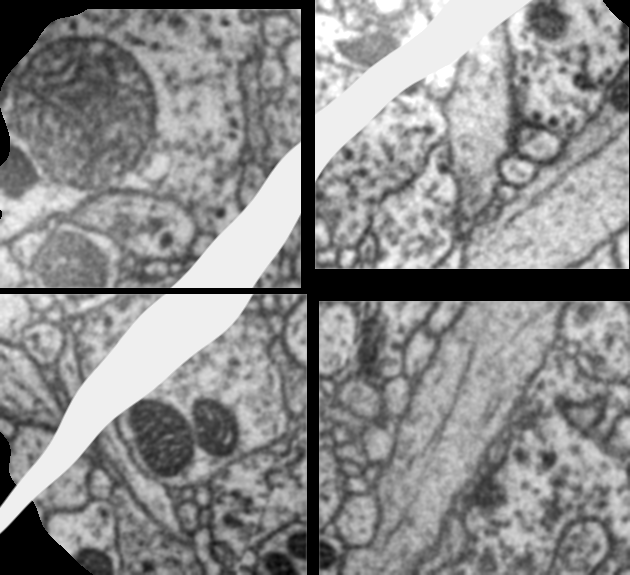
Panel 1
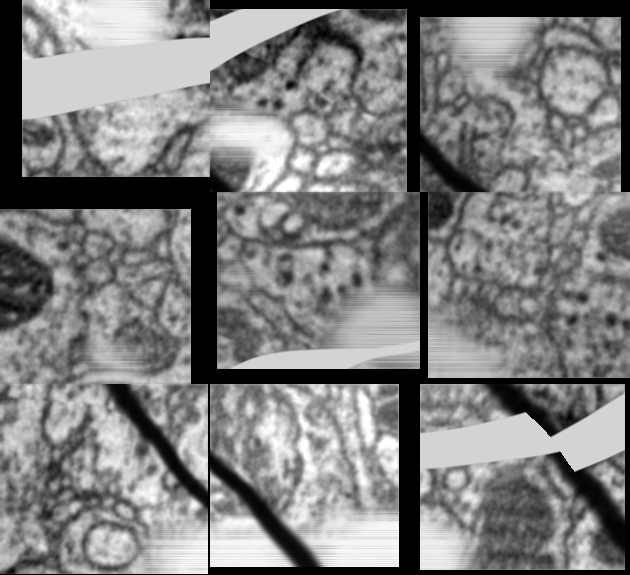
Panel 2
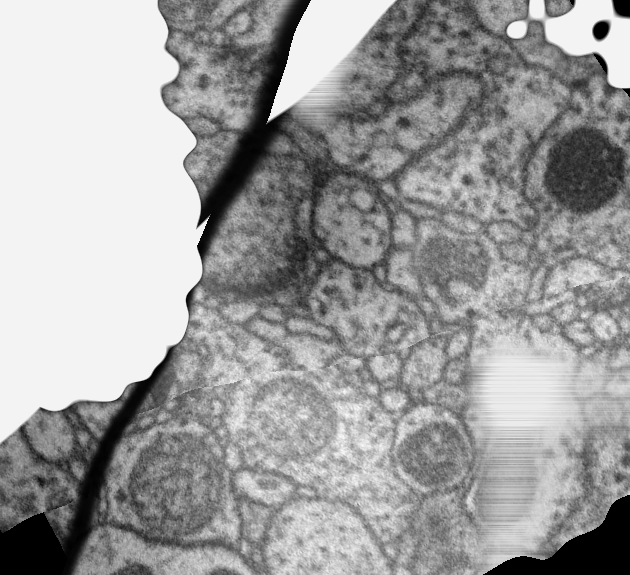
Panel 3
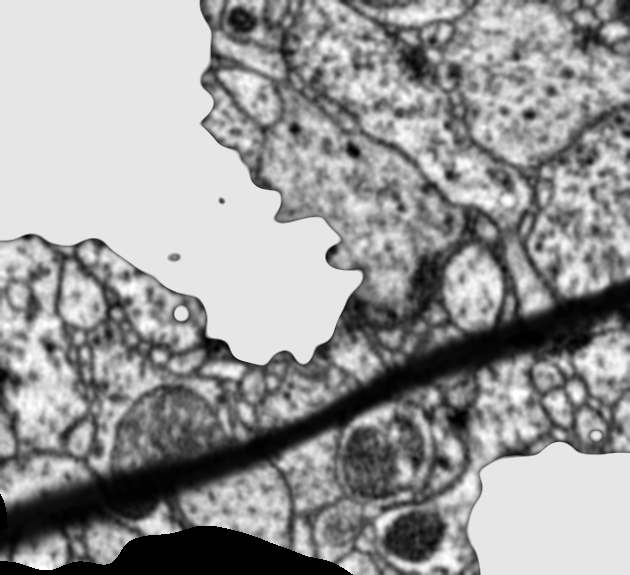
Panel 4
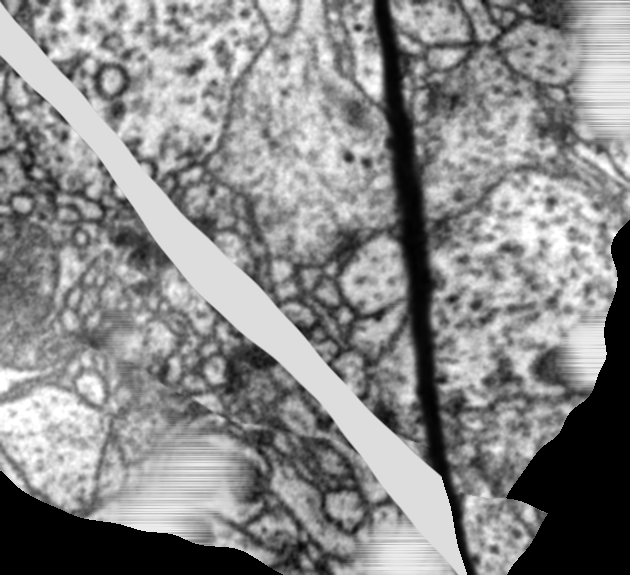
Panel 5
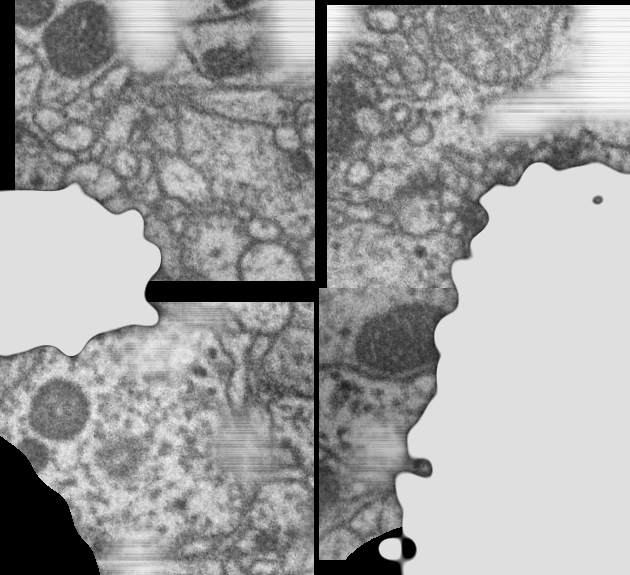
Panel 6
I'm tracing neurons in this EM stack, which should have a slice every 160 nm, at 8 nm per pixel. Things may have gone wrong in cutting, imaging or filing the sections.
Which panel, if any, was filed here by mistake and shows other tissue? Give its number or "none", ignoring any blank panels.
none

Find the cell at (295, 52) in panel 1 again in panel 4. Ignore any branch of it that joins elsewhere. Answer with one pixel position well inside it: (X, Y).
(436, 541)

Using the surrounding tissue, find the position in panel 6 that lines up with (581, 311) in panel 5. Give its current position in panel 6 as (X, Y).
(87, 462)

